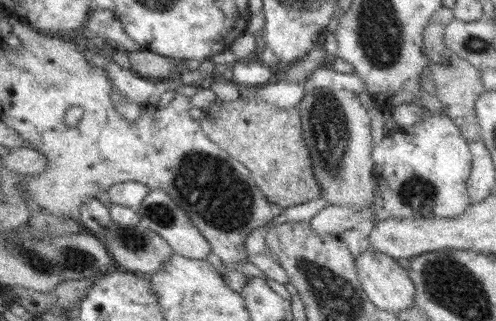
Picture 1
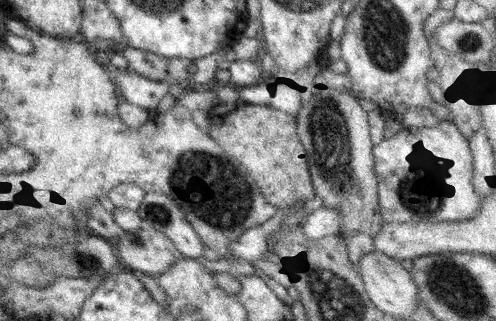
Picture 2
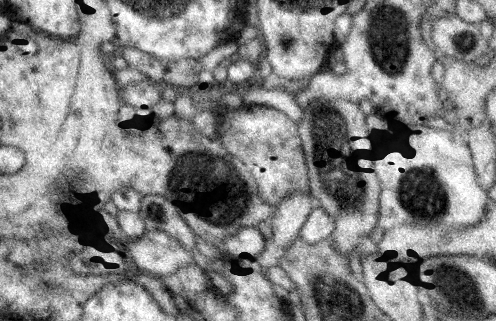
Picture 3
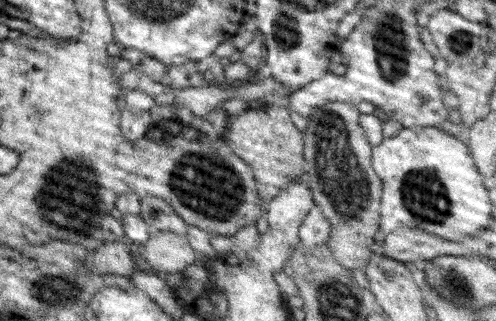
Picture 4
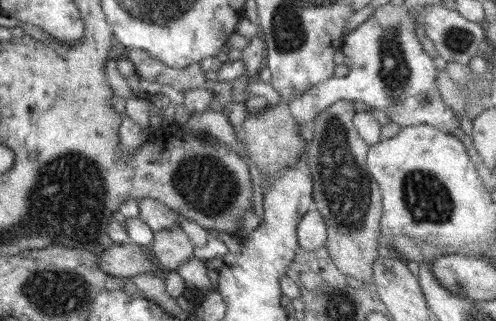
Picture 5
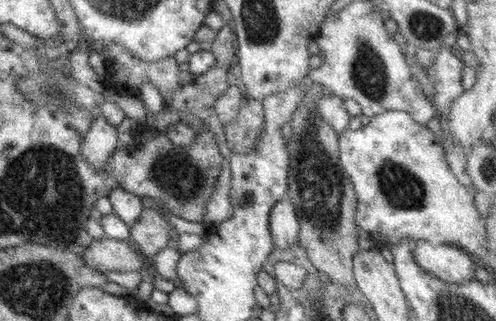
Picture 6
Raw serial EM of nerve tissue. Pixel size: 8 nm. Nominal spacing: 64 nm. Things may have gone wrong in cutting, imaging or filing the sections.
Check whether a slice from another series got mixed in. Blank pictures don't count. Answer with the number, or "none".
none

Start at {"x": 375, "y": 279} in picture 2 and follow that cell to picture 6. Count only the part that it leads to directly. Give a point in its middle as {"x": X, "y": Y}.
{"x": 376, "y": 277}

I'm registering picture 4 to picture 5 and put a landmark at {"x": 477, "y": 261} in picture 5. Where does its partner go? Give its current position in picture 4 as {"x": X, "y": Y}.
{"x": 477, "y": 261}

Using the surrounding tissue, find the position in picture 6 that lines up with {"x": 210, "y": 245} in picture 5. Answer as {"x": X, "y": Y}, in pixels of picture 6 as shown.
{"x": 184, "y": 237}

